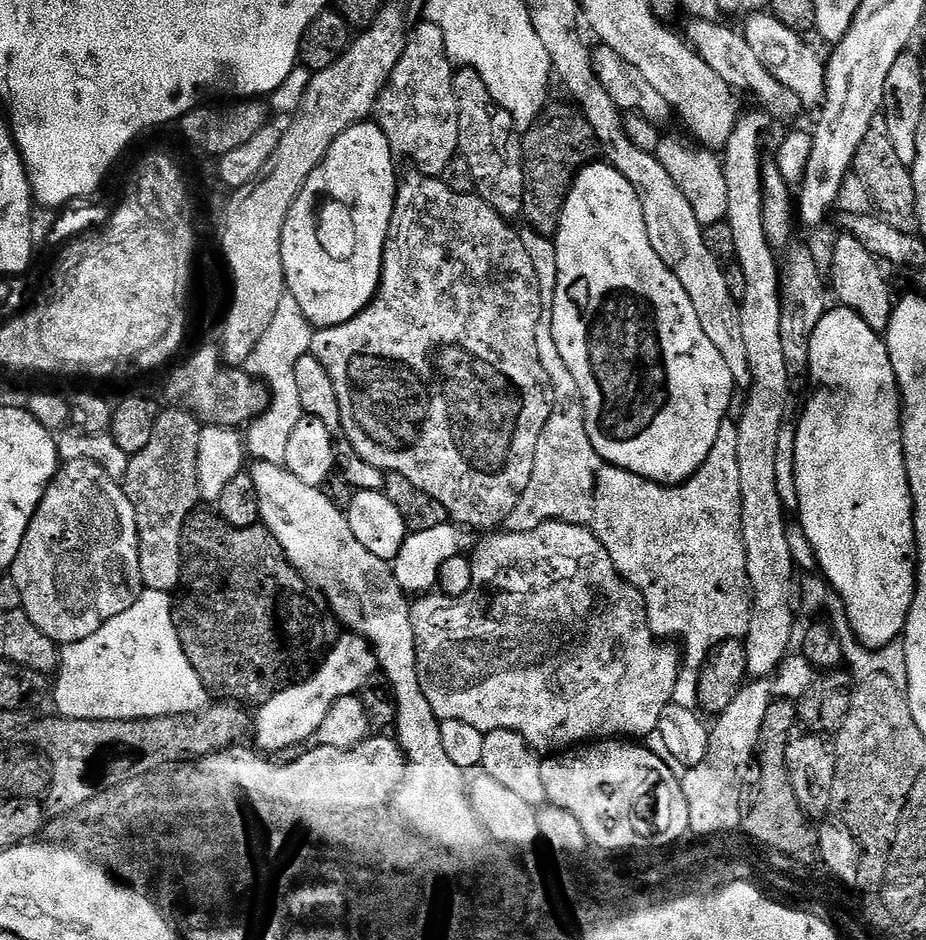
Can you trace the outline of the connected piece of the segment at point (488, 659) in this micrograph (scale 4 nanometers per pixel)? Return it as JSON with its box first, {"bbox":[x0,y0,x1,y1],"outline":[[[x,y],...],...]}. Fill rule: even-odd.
{"bbox":[412,520,682,754],"outline":[[[548,520],[542,526],[538,526],[529,532],[509,532],[507,530],[496,530],[484,541],[477,543],[470,553],[472,562],[472,588],[466,590],[466,594],[461,596],[445,596],[443,594],[424,594],[420,601],[412,604],[412,625],[414,626],[414,638],[416,639],[416,666],[418,668],[418,682],[422,688],[422,694],[426,702],[430,702],[430,710],[434,710],[437,720],[453,720],[454,722],[466,722],[469,726],[474,726],[474,730],[479,732],[493,732],[494,730],[514,730],[519,736],[530,745],[532,751],[537,754],[556,754],[561,750],[571,749],[573,746],[583,745],[585,742],[595,742],[597,740],[606,740],[609,738],[645,738],[650,733],[660,727],[662,710],[672,703],[674,686],[680,677],[682,667],[682,656],[679,651],[671,648],[671,643],[661,642],[658,637],[650,630],[648,625],[648,608],[644,604],[642,594],[628,580],[623,580],[620,571],[614,566],[610,554],[598,542],[598,538],[588,528],[583,528],[580,524],[568,524],[564,520]]]}

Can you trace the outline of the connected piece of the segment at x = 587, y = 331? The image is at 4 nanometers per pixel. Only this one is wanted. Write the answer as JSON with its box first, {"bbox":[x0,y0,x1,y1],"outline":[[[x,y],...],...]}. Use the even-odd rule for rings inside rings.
{"bbox":[552,162,734,486],"outline":[[[607,162],[585,164],[564,199],[554,243],[558,254],[558,286],[554,294],[552,333],[554,342],[558,342],[558,354],[562,354],[562,362],[566,362],[566,370],[570,370],[570,374],[574,374],[574,382],[578,382],[578,390],[584,400],[586,434],[590,434],[594,450],[606,462],[652,480],[655,484],[675,486],[691,480],[706,462],[710,450],[714,450],[722,422],[729,419],[728,407],[732,404],[734,383],[722,354],[718,354],[718,349],[710,343],[710,338],[702,334],[702,322],[698,322],[698,313],[694,311],[694,306],[690,306],[690,298],[686,295],[686,290],[682,290],[682,282],[674,278],[666,262],[662,262],[654,246],[650,246],[650,234],[646,234],[646,218],[642,218],[642,202],[638,202],[634,186],[630,186],[630,182],[626,182],[626,178],[622,178],[622,174],[618,174],[618,170],[614,170]]]}

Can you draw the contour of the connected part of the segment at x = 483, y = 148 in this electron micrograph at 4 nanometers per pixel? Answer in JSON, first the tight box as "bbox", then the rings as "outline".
{"bbox":[452,67,524,221],"outline":[[[457,67],[452,85],[460,111],[458,152],[466,158],[466,162],[470,162],[470,174],[474,174],[476,183],[475,195],[481,196],[505,220],[515,221],[515,216],[517,219],[524,210],[524,149],[521,133],[510,114],[506,114],[506,110],[502,110],[502,106],[494,102],[478,70]]]}

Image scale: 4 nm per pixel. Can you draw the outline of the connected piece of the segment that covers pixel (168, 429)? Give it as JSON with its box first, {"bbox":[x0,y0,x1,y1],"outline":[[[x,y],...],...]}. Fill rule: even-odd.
{"bbox":[122,406,202,593],"outline":[[[172,406],[176,408],[164,408],[160,416],[154,422],[154,430],[150,434],[150,443],[143,450],[138,450],[138,454],[134,454],[128,461],[128,469],[122,481],[124,493],[130,498],[130,502],[134,506],[134,514],[136,515],[136,525],[138,526],[138,542],[140,543],[140,573],[142,574],[142,582],[144,588],[149,592],[167,592],[175,593],[180,586],[180,575],[182,574],[182,530],[184,523],[188,521],[189,516],[197,511],[198,505],[201,503],[200,491],[198,490],[198,442],[200,441],[200,429],[202,427],[199,420],[192,415],[191,412],[180,406]]]}

